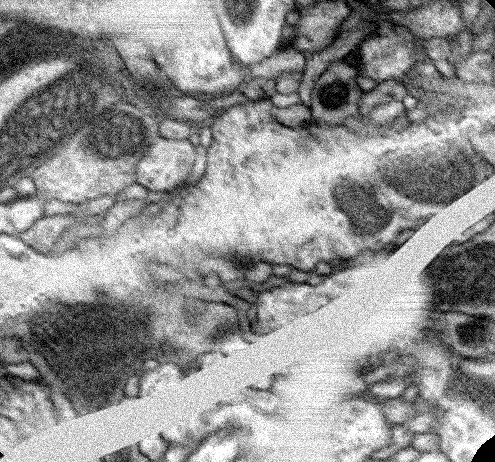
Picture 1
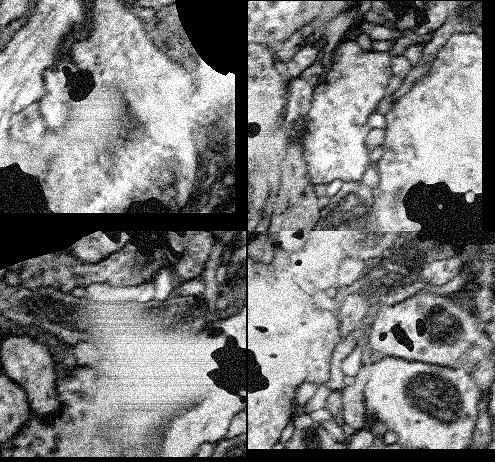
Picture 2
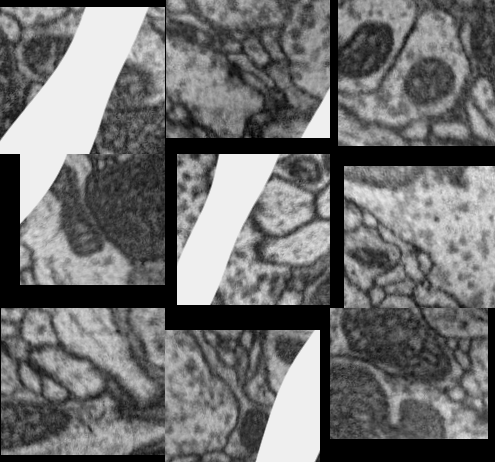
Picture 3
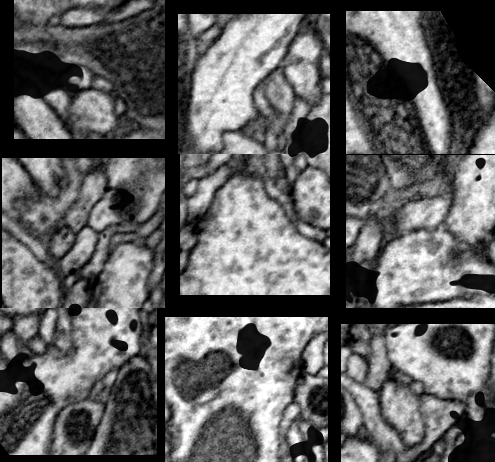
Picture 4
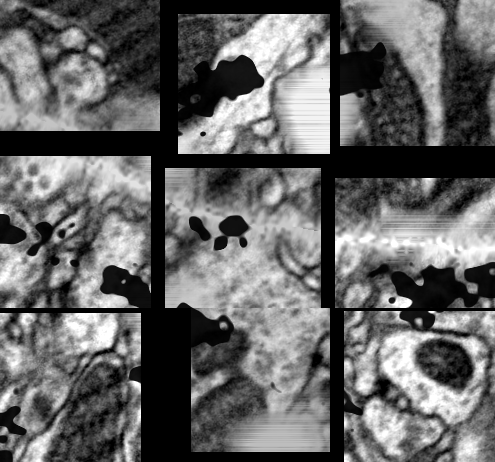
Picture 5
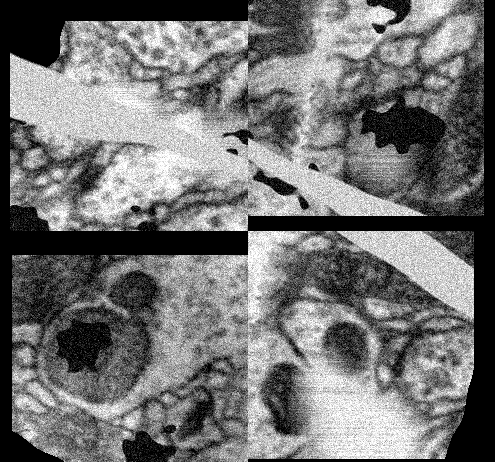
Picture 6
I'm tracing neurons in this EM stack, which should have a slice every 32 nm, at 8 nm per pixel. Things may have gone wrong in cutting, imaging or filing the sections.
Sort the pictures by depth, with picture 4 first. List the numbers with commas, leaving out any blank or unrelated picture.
4, 1, 5, 2, 3, 6

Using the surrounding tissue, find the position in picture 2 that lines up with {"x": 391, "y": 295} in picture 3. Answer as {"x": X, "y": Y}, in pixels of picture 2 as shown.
{"x": 345, "y": 416}

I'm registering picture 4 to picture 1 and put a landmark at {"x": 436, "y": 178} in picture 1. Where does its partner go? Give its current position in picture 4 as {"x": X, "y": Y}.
{"x": 213, "y": 454}

